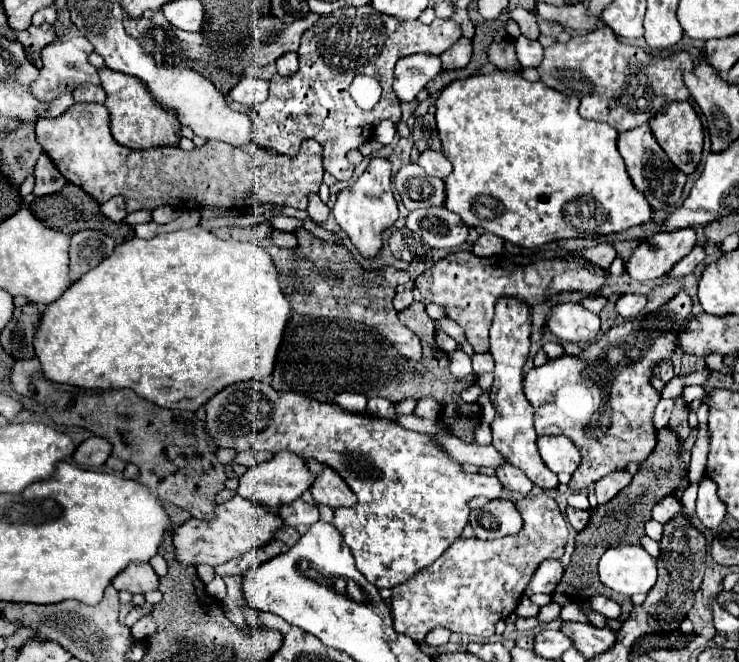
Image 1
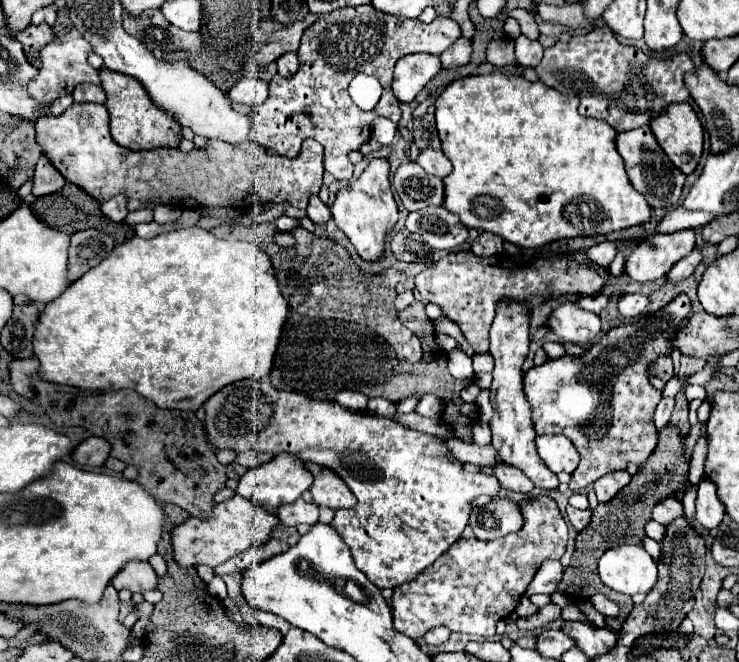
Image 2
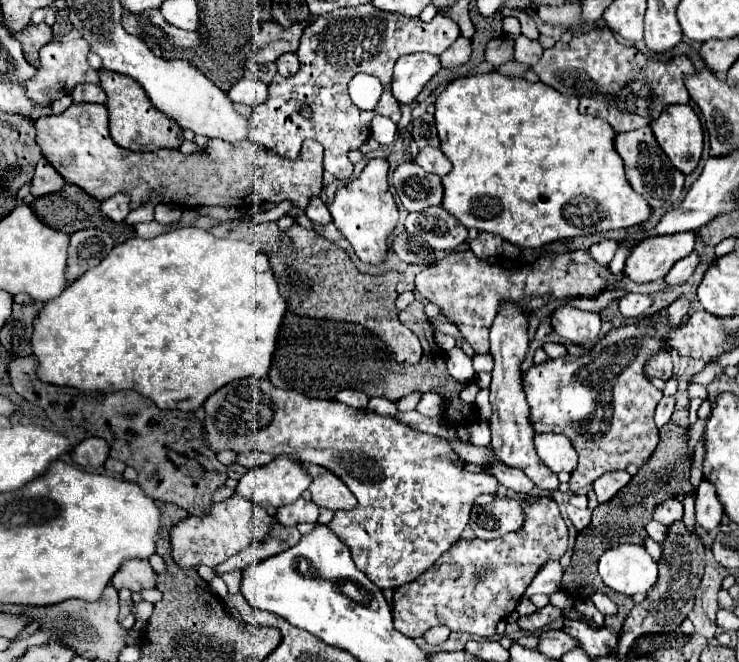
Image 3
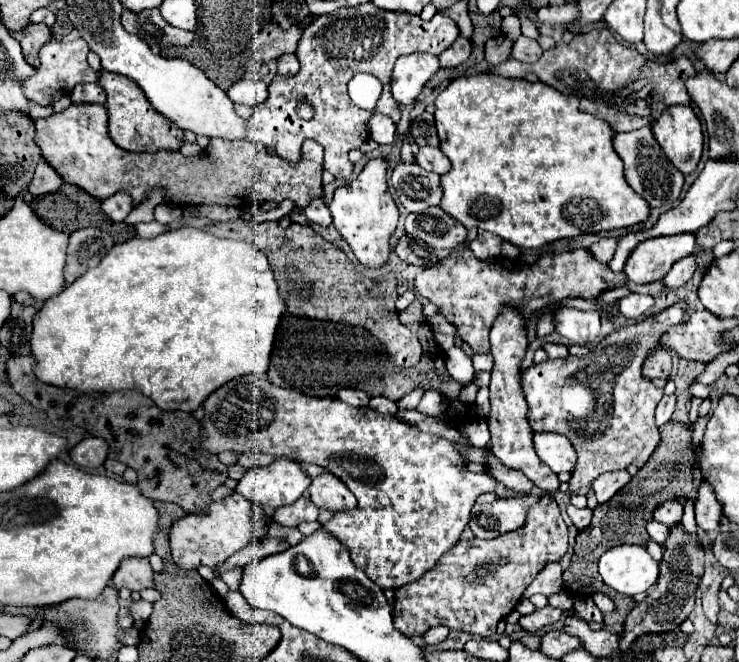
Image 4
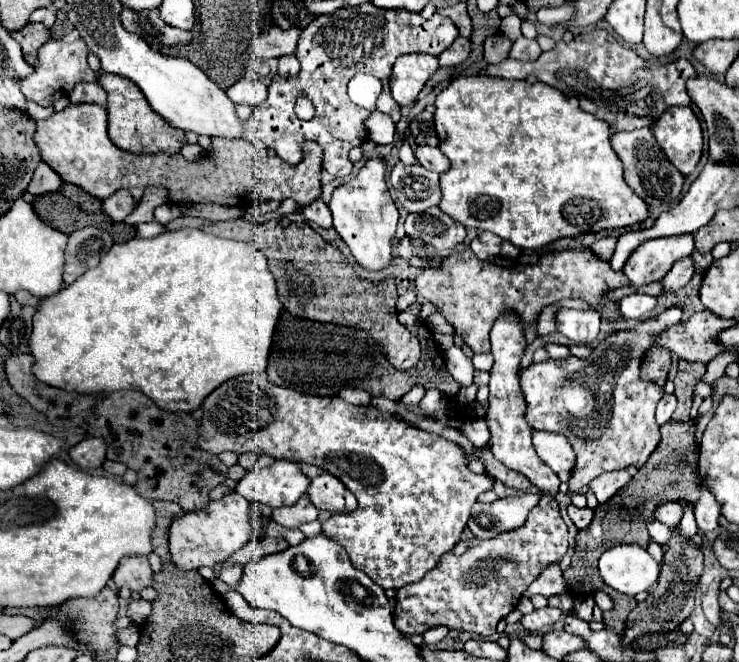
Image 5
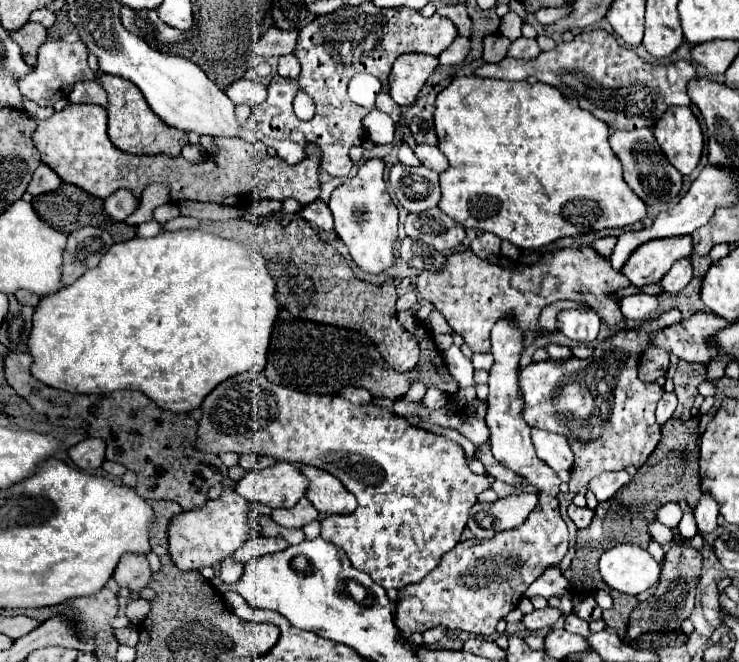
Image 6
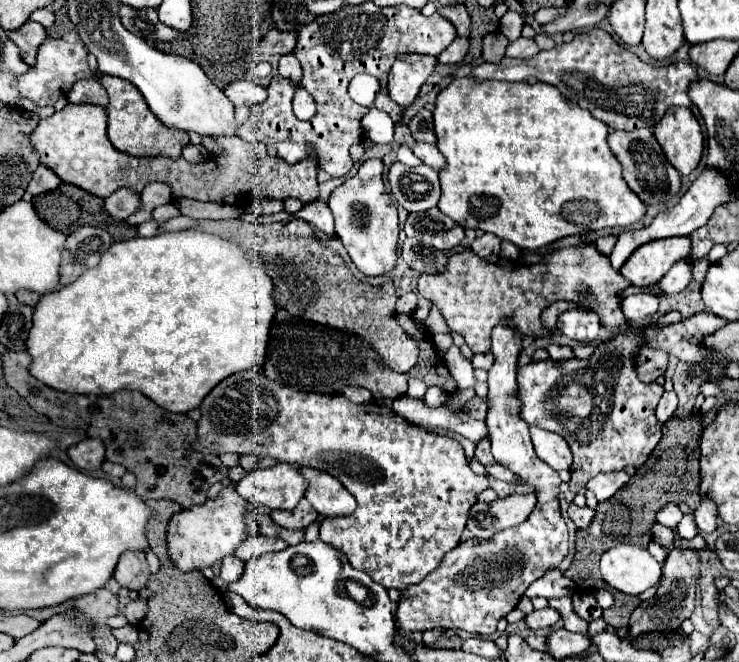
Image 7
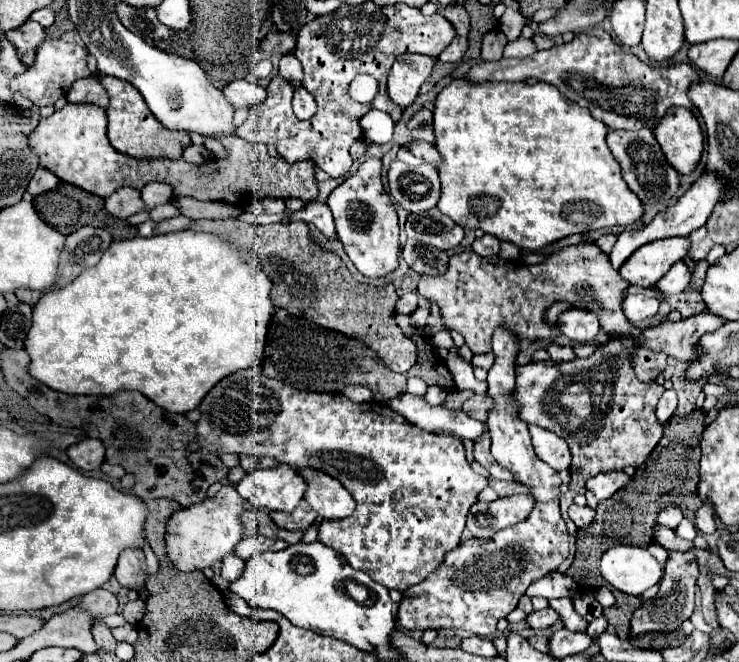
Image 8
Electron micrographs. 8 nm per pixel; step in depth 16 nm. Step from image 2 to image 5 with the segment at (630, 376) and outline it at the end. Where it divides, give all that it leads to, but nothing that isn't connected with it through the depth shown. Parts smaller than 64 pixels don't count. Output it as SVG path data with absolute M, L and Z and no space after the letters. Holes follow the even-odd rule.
M676 304L662 314L648 318L644 322L636 322L634 326L626 330L612 332L606 336L588 358L576 358L568 356L564 360L546 360L540 364L532 364L520 374L520 386L526 396L526 420L534 430L546 430L562 434L570 440L574 452L576 452L576 466L572 470L570 478L570 492L582 492L596 476L610 470L624 470L626 466L634 464L636 468L644 466L648 456L654 452L654 448L660 442L658 424L654 420L654 410L658 400L664 396L664 390L660 390L654 382L646 382L640 378L640 366L648 354L650 348L656 346L656 340L662 332L666 332L670 326L682 322L682 306Z

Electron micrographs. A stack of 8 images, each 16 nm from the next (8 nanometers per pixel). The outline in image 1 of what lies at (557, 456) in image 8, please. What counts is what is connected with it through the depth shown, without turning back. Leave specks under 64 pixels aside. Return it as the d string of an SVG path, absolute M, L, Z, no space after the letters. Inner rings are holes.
M540 436L538 452L554 474L574 474L582 458L578 446L568 436Z

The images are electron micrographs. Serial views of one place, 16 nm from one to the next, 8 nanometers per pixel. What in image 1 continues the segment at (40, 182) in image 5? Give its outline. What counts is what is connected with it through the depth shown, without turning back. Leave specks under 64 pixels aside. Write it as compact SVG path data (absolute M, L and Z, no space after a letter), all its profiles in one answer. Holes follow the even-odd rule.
M42 152L42 156L38 158L36 170L36 186L34 186L34 196L48 196L48 194L56 194L60 192L68 180L62 176L62 172L54 166L54 162L50 160L50 156L46 152Z

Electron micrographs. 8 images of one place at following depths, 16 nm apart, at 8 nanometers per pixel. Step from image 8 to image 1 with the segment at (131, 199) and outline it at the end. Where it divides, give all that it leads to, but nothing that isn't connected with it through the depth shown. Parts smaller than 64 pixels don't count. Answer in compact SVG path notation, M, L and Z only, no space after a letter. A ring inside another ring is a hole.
M116 196L116 198L108 200L108 202L104 202L104 204L100 206L100 210L102 210L102 214L104 214L106 218L110 218L110 220L114 220L114 222L120 222L120 220L124 220L124 216L126 216L124 198L122 198L122 196Z

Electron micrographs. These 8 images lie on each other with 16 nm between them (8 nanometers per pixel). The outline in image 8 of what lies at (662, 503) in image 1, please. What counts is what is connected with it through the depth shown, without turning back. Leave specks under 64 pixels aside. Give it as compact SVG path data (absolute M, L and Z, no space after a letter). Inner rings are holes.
M670 506L670 508L666 508L666 510L660 512L658 522L660 522L662 526L666 526L666 528L676 530L676 526L680 524L680 518L682 518L682 510L680 510L678 506Z

